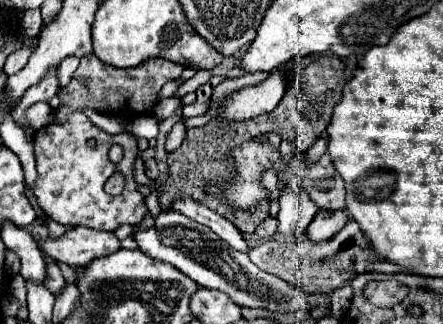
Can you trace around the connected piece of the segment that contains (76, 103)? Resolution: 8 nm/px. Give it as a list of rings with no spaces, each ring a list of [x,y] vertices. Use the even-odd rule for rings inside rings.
[[[93,53],[83,57],[71,83],[67,87],[59,89],[59,99],[61,99],[61,107],[57,109],[57,119],[61,123],[67,121],[69,113],[73,111],[85,111],[93,109],[95,113],[103,113],[103,115],[113,115],[123,123],[133,121],[133,117],[139,115],[151,115],[155,105],[157,105],[157,97],[161,87],[171,81],[177,79],[183,73],[183,65],[167,61],[167,59],[149,59],[145,63],[141,63],[139,67],[133,69],[117,69],[111,65],[101,63]]]

